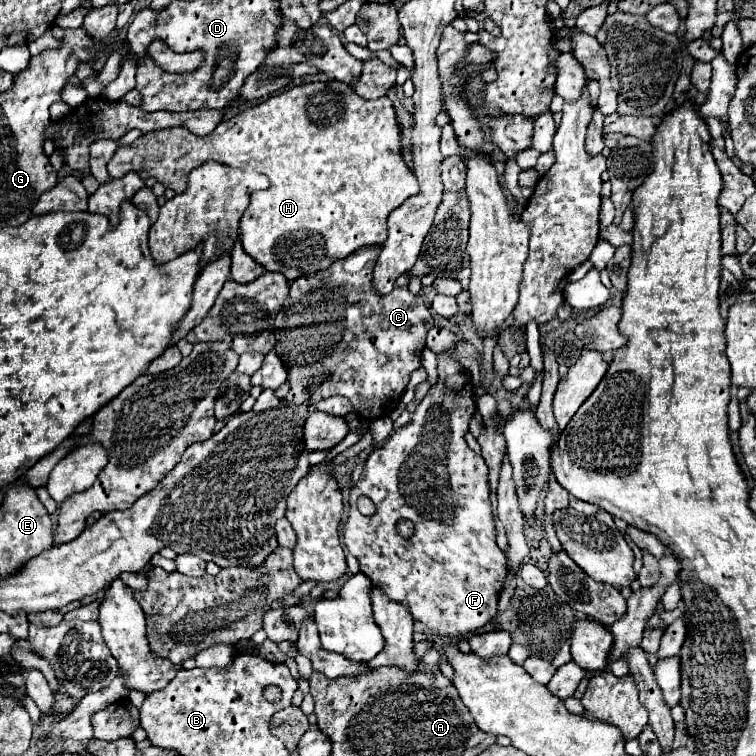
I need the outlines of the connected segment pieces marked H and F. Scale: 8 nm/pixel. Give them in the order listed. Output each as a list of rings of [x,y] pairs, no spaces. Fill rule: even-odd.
[[[340,81],[292,87],[222,121],[212,135],[206,137],[192,135],[186,127],[144,133],[132,145],[120,147],[108,163],[108,173],[112,177],[122,177],[134,167],[136,173],[148,173],[174,193],[182,193],[188,187],[192,169],[206,161],[220,163],[220,159],[230,157],[246,159],[248,165],[254,163],[254,171],[266,173],[272,183],[270,189],[250,195],[250,205],[242,219],[242,247],[266,271],[278,271],[288,281],[324,271],[330,263],[348,257],[364,245],[382,245],[386,239],[388,215],[418,191],[418,181],[400,153],[400,129],[390,99],[380,97],[376,101],[366,101],[358,97],[350,85]]]
[[[450,353],[438,355],[438,383],[430,387],[428,395],[412,413],[412,423],[394,431],[386,443],[380,443],[368,455],[362,477],[350,491],[350,513],[344,527],[346,549],[358,559],[360,571],[368,575],[374,585],[382,587],[390,599],[408,605],[416,621],[444,637],[472,635],[484,627],[498,613],[498,595],[506,579],[506,555],[496,545],[488,467],[464,441],[474,411],[474,391],[464,367],[452,359]],[[360,495],[366,495],[376,505],[372,517],[364,517],[358,511],[356,501]],[[422,515],[448,515],[452,519],[446,523]],[[400,519],[414,523],[416,531],[410,539],[398,535],[396,523]]]

